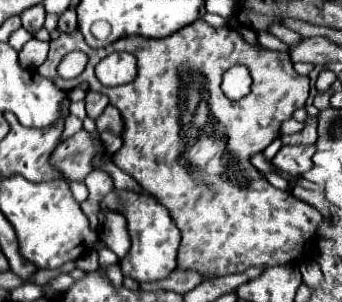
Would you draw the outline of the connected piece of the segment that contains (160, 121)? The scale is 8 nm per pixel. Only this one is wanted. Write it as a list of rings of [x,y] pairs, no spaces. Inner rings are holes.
[[[199,19],[199,21],[195,21],[195,23],[191,23],[191,25],[187,25],[187,27],[179,29],[179,31],[175,31],[173,35],[163,37],[163,39],[147,39],[147,37],[141,37],[141,35],[129,35],[129,37],[121,37],[119,41],[115,41],[113,45],[109,45],[109,47],[105,47],[105,49],[93,49],[93,47],[85,45],[81,31],[75,29],[73,33],[63,33],[57,41],[51,43],[49,55],[47,55],[45,63],[43,63],[41,67],[37,67],[37,71],[39,71],[43,77],[53,79],[55,85],[57,85],[59,89],[63,89],[63,91],[69,91],[69,89],[73,89],[73,87],[77,87],[77,85],[81,85],[81,83],[87,83],[93,91],[101,91],[103,95],[107,95],[109,101],[111,101],[111,105],[115,105],[115,107],[119,109],[119,113],[121,113],[121,117],[123,117],[123,131],[121,131],[123,145],[121,145],[121,149],[119,149],[117,153],[113,153],[113,163],[115,163],[121,171],[125,171],[127,175],[131,175],[149,195],[153,195],[161,205],[165,205],[165,207],[169,209],[169,213],[171,213],[175,225],[179,227],[179,231],[181,231],[181,235],[183,235],[183,239],[181,239],[181,249],[179,249],[179,267],[181,267],[181,269],[193,269],[193,271],[205,273],[205,275],[209,275],[209,277],[223,277],[223,275],[229,275],[229,273],[241,273],[241,271],[253,267],[253,265],[273,267],[273,265],[291,263],[291,261],[301,262],[306,258],[308,253],[312,251],[313,240],[317,237],[315,231],[317,231],[317,227],[319,227],[319,223],[321,223],[321,219],[323,219],[321,213],[319,213],[315,207],[311,207],[309,203],[295,199],[291,193],[279,191],[279,189],[275,189],[273,185],[269,185],[267,179],[263,177],[263,173],[259,173],[259,171],[251,165],[251,161],[249,161],[251,155],[262,153],[275,138],[281,135],[281,133],[279,133],[281,123],[287,121],[287,119],[291,119],[293,111],[299,109],[299,107],[303,107],[305,101],[307,101],[307,97],[309,97],[309,77],[303,77],[303,75],[297,75],[297,73],[295,73],[293,63],[291,63],[291,59],[289,59],[287,53],[277,53],[277,51],[269,51],[269,49],[253,49],[249,43],[245,43],[245,41],[239,37],[237,31],[231,31],[231,29],[215,29],[215,27],[211,27],[209,23],[205,23],[203,19]],[[71,51],[83,51],[83,53],[87,53],[89,63],[87,63],[87,69],[85,69],[79,77],[75,77],[75,79],[71,79],[71,81],[65,81],[65,79],[61,79],[61,77],[57,75],[55,69],[57,69],[59,61],[63,59],[63,55],[65,55],[65,53],[71,53]],[[113,51],[127,51],[127,53],[135,55],[135,59],[137,59],[137,77],[135,77],[131,83],[127,83],[127,85],[105,87],[105,85],[101,85],[101,83],[97,81],[94,69],[95,65],[101,61],[101,53],[113,53]],[[237,63],[243,63],[243,65],[249,67],[249,73],[251,73],[251,77],[253,77],[253,85],[251,85],[251,93],[249,93],[247,97],[243,97],[243,99],[239,99],[239,101],[231,101],[231,99],[227,99],[227,97],[221,93],[221,77],[223,77],[223,73],[225,73],[229,67],[233,67],[233,65],[237,65]]]

